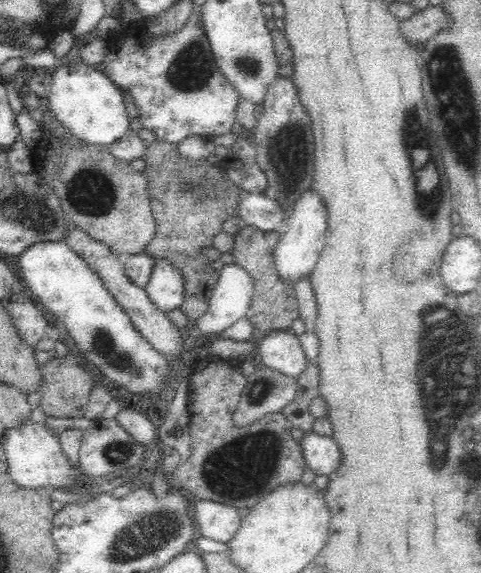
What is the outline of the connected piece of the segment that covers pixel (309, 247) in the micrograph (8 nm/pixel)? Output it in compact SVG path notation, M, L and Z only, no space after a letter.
M311 189L299 198L287 218L289 230L279 238L275 246L274 264L281 280L295 285L296 281L303 281L303 278L309 277L317 265L326 242L327 210L325 210L321 196L315 194L315 190Z

